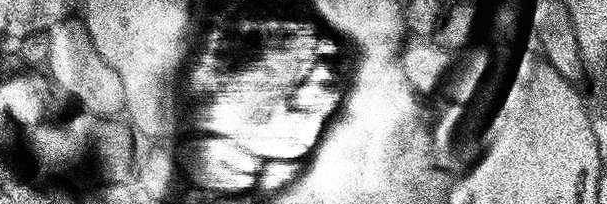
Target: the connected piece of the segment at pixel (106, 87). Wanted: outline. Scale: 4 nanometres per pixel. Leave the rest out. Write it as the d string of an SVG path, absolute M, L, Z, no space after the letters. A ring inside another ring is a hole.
M78 17L66 18L58 22L49 32L49 56L46 73L53 83L54 89L68 94L76 102L80 111L96 114L98 118L115 118L125 111L125 87L117 77L117 72L101 60L101 52L93 48L93 40L89 40L87 26Z

